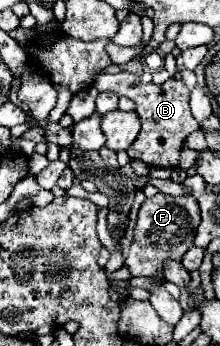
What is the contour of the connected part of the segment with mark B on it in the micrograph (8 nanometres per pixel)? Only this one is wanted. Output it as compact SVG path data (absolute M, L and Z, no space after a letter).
M120 71L116 75L100 73L96 77L94 86L100 93L116 93L118 97L128 97L136 103L136 113L142 121L142 131L132 143L132 147L128 149L130 159L144 161L150 167L176 167L178 165L184 139L196 129L200 129L200 125L196 125L196 119L192 117L190 107L188 107L190 91L184 87L180 79L168 79L162 85L154 85L154 83L142 85L138 81L138 75Z

